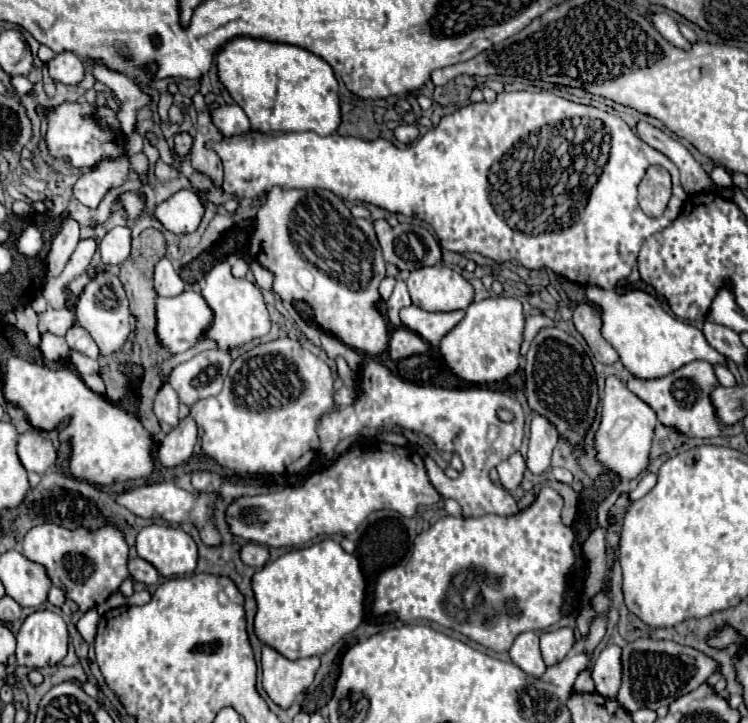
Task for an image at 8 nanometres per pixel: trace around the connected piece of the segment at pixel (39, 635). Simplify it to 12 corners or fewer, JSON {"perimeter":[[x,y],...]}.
{"perimeter":[[50,610],[16,634],[16,664],[46,668],[68,654],[68,626]]}

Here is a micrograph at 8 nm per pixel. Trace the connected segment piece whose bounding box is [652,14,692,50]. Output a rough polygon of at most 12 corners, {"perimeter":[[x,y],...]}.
{"perimeter":[[654,14],[656,30],[676,48],[692,44],[680,34],[668,14]]}

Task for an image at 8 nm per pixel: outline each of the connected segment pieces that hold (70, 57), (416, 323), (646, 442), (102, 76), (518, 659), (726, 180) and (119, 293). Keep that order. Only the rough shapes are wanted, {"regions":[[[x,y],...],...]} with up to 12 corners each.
{"regions":[[[72,52],[56,54],[48,70],[56,82],[78,86],[84,60]],[[418,306],[400,310],[406,328],[432,348],[466,310],[426,312]],[[606,380],[598,460],[630,480],[648,468],[656,412]],[[86,62],[96,80],[122,102],[124,134],[134,132],[136,110],[150,98],[130,78]],[[524,632],[514,640],[510,658],[534,678],[548,668],[540,638]],[[714,166],[710,172],[718,186],[728,186],[730,174],[722,166]],[[96,268],[76,318],[100,346],[120,352],[132,332],[120,278]]]}

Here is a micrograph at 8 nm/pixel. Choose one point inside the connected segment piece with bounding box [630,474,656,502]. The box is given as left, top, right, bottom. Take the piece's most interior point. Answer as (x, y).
(647, 483)

